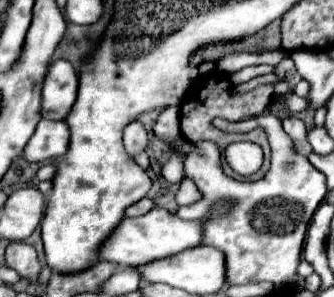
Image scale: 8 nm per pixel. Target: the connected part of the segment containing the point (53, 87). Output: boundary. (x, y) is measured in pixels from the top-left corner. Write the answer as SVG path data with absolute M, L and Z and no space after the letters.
M55 60L43 80L43 118L63 120L77 98L77 76L67 60Z

